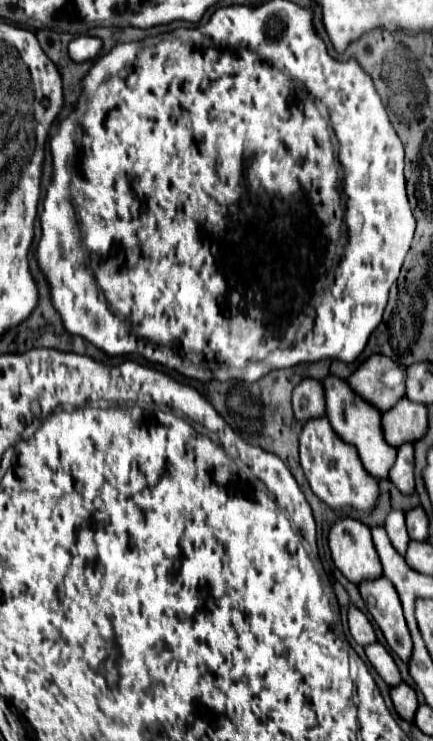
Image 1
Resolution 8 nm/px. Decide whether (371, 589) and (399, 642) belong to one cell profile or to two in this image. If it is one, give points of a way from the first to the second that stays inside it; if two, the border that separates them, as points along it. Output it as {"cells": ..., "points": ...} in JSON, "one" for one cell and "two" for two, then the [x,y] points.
{"cells":"one","points":[[397,608]]}

